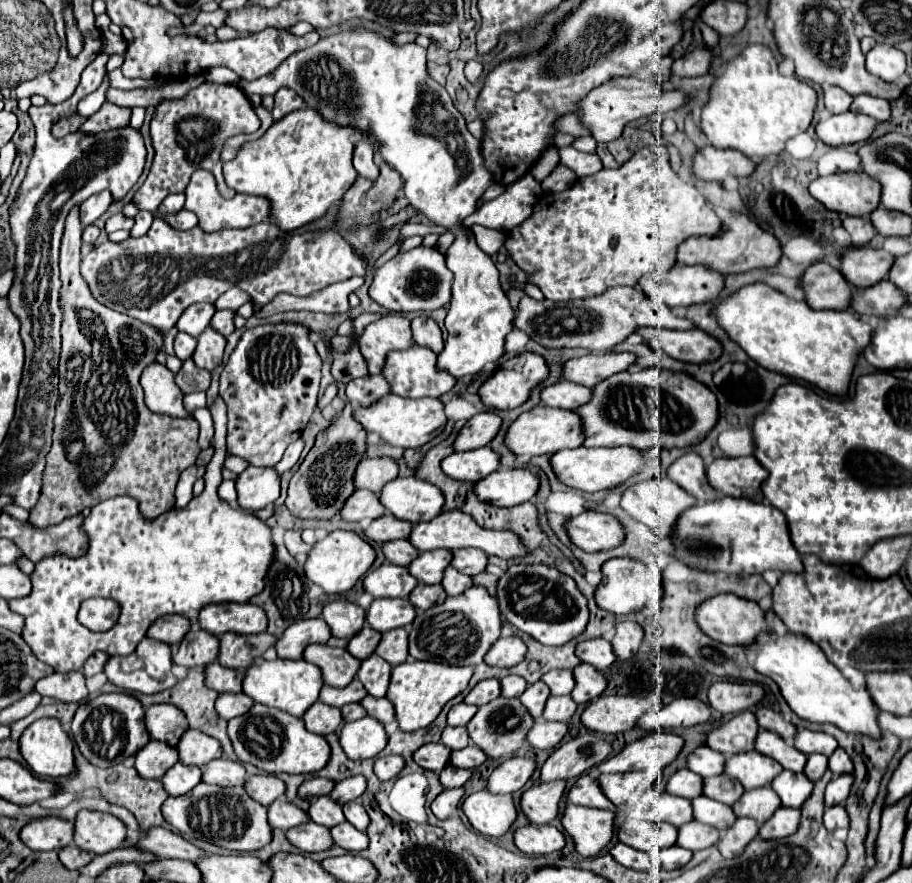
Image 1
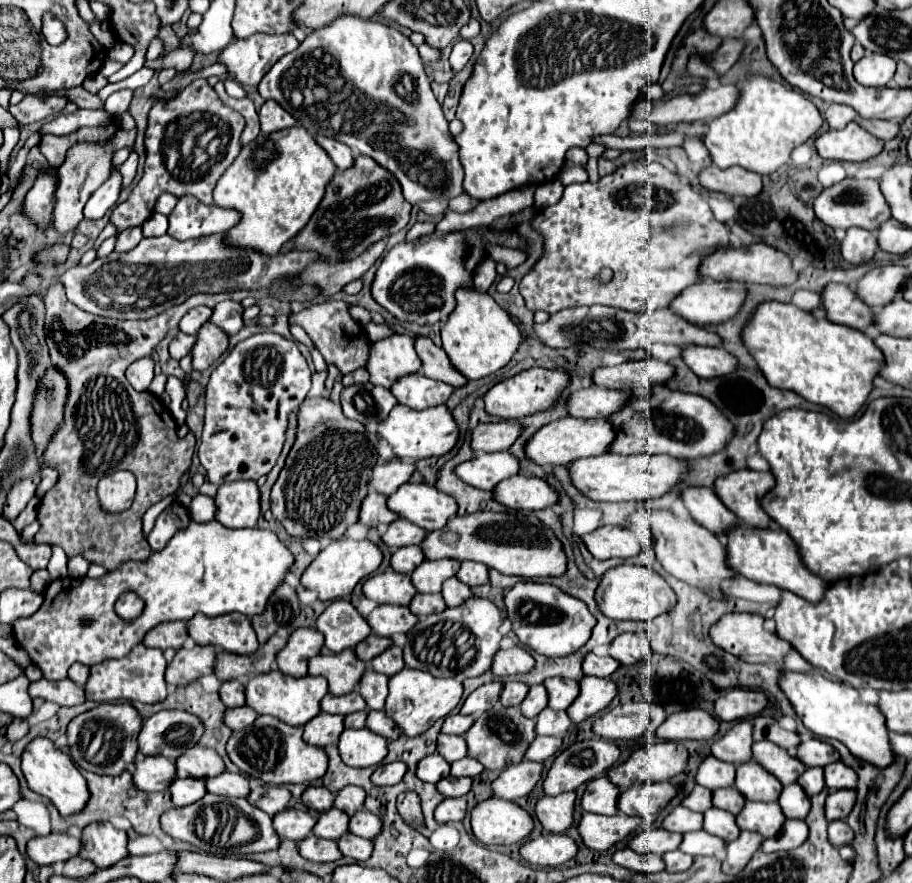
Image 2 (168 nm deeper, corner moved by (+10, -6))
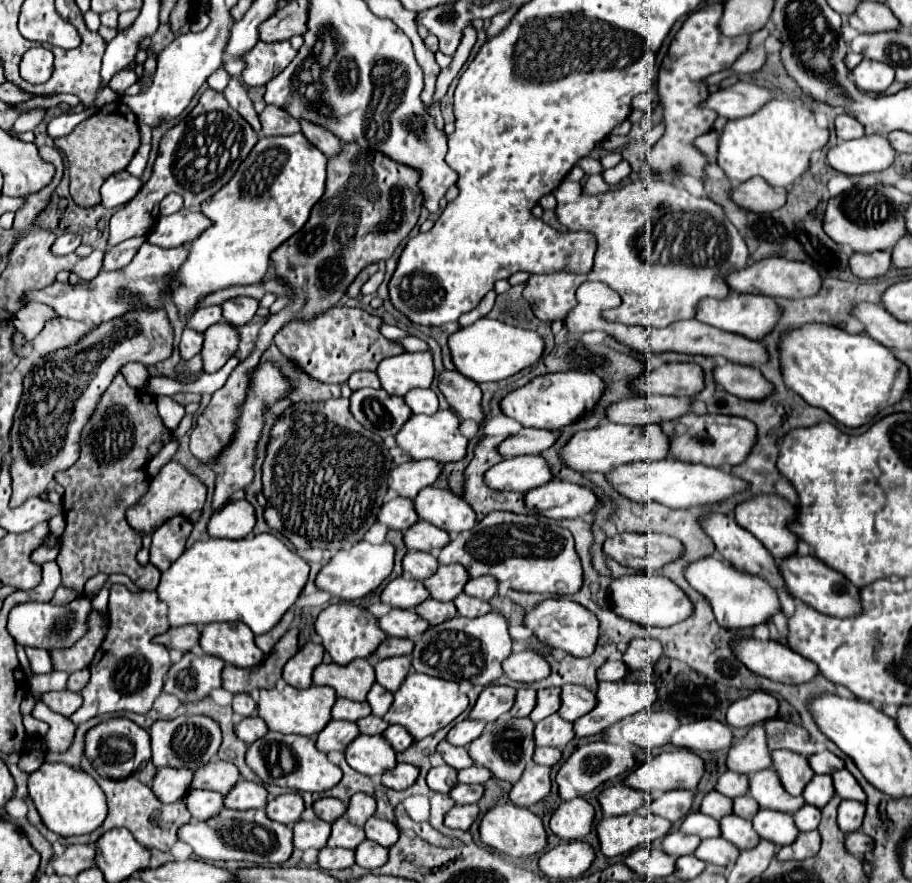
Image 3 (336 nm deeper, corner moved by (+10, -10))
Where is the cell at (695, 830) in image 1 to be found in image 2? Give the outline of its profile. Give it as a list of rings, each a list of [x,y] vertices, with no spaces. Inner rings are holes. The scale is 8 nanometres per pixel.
[[[705,830],[687,832],[679,850],[691,856],[721,856],[725,852],[725,842],[719,840],[719,836],[711,836]]]

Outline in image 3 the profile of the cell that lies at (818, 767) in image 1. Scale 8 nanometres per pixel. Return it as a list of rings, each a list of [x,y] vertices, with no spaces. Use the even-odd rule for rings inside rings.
[[[815,774],[811,778],[811,784],[805,786],[803,798],[811,806],[823,808],[823,804],[827,804],[831,800],[833,792],[835,790],[833,790],[833,784],[831,784],[831,776],[819,776],[819,774]]]

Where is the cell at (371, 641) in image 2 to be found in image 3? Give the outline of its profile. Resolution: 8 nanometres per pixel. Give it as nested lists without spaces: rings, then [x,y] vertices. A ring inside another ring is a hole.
[[[385,638],[371,656],[377,660],[383,660],[383,658],[391,658],[391,656],[411,654],[411,648],[413,648],[413,642],[407,638]]]

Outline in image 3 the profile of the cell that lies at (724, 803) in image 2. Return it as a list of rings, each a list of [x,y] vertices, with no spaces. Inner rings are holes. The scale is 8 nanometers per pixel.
[[[739,796],[733,800],[733,814],[751,820],[751,816],[755,816],[755,812],[759,810],[759,804],[755,804],[755,800],[751,800],[751,796]]]

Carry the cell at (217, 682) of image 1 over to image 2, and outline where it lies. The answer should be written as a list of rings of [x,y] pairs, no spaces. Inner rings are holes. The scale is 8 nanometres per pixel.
[[[239,680],[223,682],[219,696],[227,708],[239,708],[245,704],[245,686]]]

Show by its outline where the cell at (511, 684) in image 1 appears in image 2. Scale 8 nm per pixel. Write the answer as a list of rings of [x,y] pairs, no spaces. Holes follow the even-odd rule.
[[[507,682],[505,688],[503,688],[503,694],[501,694],[501,704],[503,706],[519,706],[525,696],[529,692],[529,686],[523,684],[523,682]]]

